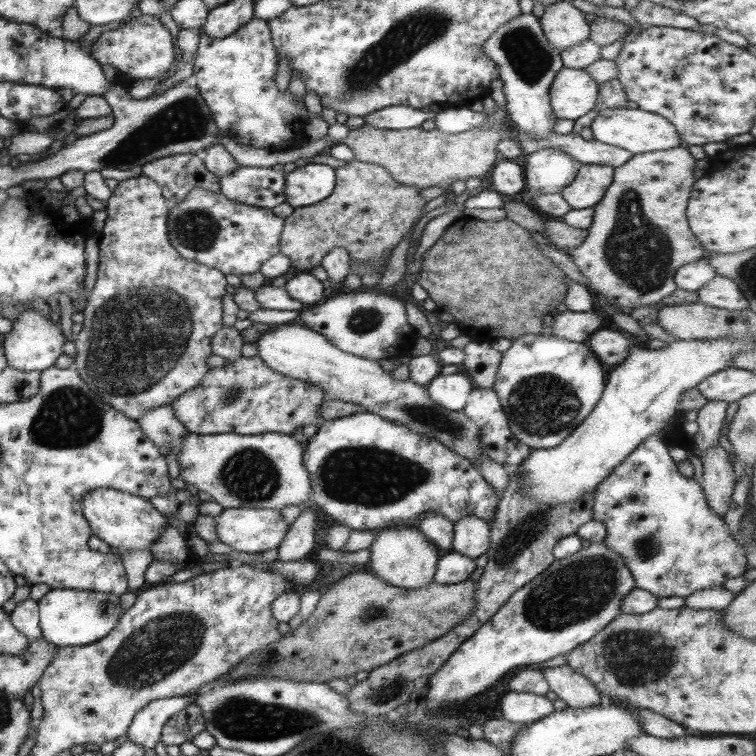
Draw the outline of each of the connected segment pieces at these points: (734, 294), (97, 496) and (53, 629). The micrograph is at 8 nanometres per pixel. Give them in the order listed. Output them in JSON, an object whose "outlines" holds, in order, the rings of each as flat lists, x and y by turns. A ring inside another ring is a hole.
{"outlines":[[[717,274,713,275,709,282,695,291,698,297,697,303,723,310,747,309,747,300,743,298,739,288,729,279]],[[98,488,86,493,81,498,81,507,82,515,90,526,91,534,106,542,110,547,118,548,119,551,149,550,151,542,167,524,163,515,143,498,112,488]],[[49,589,36,602,42,639,56,647,85,646,103,638,121,616,119,599,91,590]]]}

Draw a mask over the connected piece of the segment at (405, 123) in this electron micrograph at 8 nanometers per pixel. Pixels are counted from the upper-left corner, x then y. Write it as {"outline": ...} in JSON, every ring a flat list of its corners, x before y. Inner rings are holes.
{"outline":[[395,105,366,114,363,118,364,122,373,128,401,130,418,128,432,116,433,112,430,110,423,112,407,105]]}

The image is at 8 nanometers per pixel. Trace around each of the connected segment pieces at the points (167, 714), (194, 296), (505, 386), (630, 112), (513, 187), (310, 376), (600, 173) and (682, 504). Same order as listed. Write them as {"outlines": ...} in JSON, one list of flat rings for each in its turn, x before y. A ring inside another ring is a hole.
{"outlines":[[[187,695,158,699,146,704,135,714,127,728,127,740,144,750,155,747,161,738,165,722,189,704]],[[138,173,136,177,129,177,123,181,119,181,117,187,112,190,111,196,106,200,104,210,107,218,103,223,103,230,98,235,99,241,99,264,97,266,95,287,89,295,87,304,82,310,83,321,81,330,73,336,75,347,75,359,73,365,78,372,80,379,98,396,105,404,111,406,112,409,124,414,127,418,137,420,146,410,157,408,161,405,169,405,180,394,195,388,204,374,209,370,205,360,211,356,211,337,221,327,222,323,222,305,221,299,225,296,225,277,220,271,211,269,210,267,191,262,179,256,171,247,167,234,167,216,170,209,169,204,163,198,161,189,150,178]],[[523,334,511,340,510,347,501,354,492,386,515,437,521,447,530,450,557,446,595,408,604,389,602,365,587,344,545,334]],[[599,108,595,118,588,126,592,132,592,138,608,144,628,150,632,155,656,150,667,150,679,145,681,141,675,127,667,122,666,118,658,114,651,114,639,108]],[[498,159,490,173,493,191,512,198,518,198,523,193,524,175,521,173,521,168,513,161]],[[279,325,273,330,264,332,255,343,257,344,257,357,267,368,287,378,297,378,301,382,312,384,322,390,324,396,331,400,341,400,341,402,356,404,358,410,377,414,389,422,397,422,401,426,406,426,407,430,415,434,434,438,451,452,471,462,473,467,475,467,473,461,484,454,478,426,473,421,470,421,462,410,450,411,444,409,430,399,426,385,415,384,409,378,403,381,393,379,390,373,384,372,380,368,377,361,358,358,353,354,342,352,341,349,327,342,327,339,323,338,322,334,316,333,309,327,303,325]],[[581,164,575,178,561,190,563,200,571,209,594,207,611,184,614,167]],[[669,423,645,438,615,466,594,490,591,507,591,519,602,522,606,530,602,543,621,557,634,586,664,601,677,597,684,599,696,590,721,587,724,580,748,569,738,542,726,530,721,517,711,513,699,481,679,474,676,462,669,456,669,446,663,441,668,430]]]}

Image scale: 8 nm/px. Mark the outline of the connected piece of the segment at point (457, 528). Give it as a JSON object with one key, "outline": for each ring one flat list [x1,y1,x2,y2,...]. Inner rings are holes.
{"outline":[[465,515,452,524,452,533,451,551,472,559,486,554,490,541,489,522]]}

